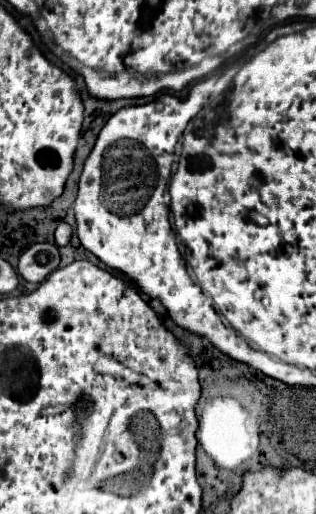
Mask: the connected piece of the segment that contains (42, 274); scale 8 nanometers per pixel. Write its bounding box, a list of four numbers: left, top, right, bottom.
[18,243,60,283]

